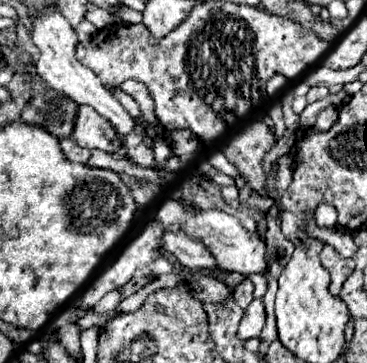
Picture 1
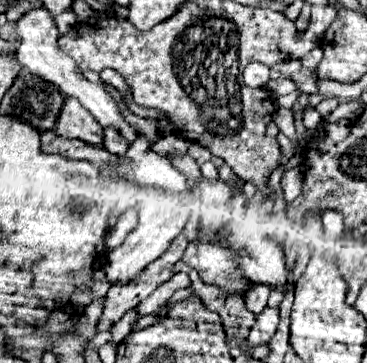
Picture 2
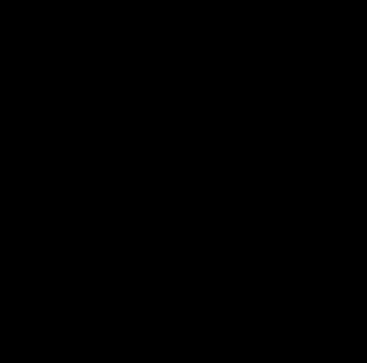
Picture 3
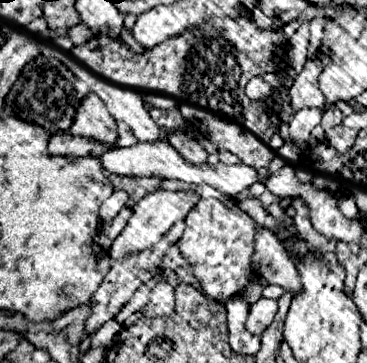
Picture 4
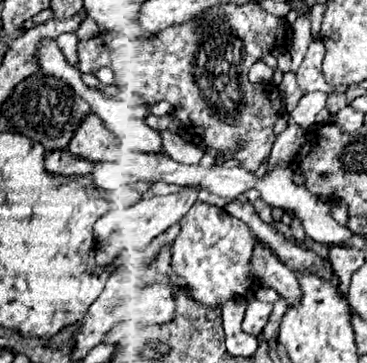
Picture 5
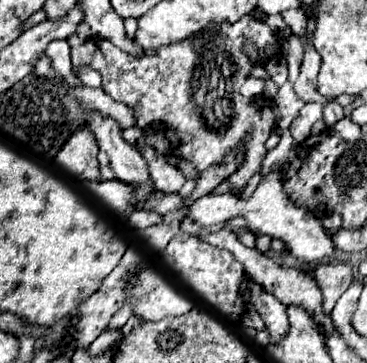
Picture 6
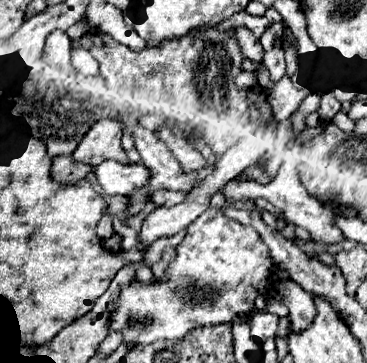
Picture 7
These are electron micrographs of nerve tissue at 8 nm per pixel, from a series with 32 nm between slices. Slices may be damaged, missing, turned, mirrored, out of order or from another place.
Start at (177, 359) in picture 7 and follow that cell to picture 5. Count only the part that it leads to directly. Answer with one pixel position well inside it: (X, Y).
(191, 353)

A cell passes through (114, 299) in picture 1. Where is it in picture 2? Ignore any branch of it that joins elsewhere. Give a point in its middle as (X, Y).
(125, 327)

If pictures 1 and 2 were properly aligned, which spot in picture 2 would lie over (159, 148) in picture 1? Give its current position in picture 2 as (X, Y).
(137, 135)

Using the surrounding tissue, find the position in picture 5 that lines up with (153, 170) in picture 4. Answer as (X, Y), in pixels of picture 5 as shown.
(147, 175)

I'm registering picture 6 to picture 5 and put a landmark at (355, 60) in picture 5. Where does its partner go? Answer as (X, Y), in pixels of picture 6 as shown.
(351, 71)

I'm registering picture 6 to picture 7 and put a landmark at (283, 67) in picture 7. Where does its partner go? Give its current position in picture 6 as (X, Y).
(286, 76)

